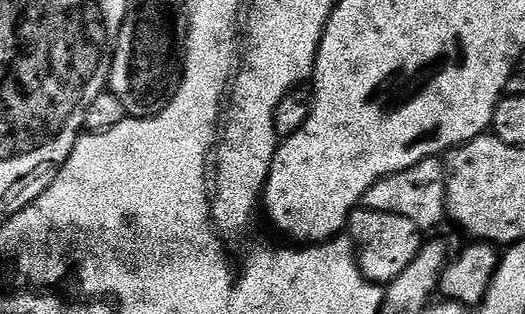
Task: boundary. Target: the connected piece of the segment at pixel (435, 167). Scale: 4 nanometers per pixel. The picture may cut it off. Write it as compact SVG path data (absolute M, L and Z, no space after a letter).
M441 156L425 157L420 163L408 167L404 171L396 171L392 175L382 177L376 183L372 183L372 187L368 187L368 191L362 196L361 204L372 211L400 215L402 218L416 223L416 227L420 231L436 228L446 217L446 167L443 158Z

